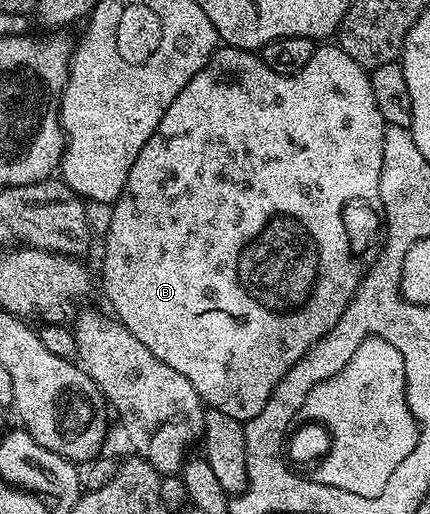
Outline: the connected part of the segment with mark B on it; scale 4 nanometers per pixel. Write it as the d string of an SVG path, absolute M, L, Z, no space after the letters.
M337 44L319 45L312 60L295 74L272 72L257 53L235 46L223 45L215 50L209 64L188 80L184 92L180 92L168 112L164 112L164 120L160 120L156 132L148 136L148 144L140 148L140 156L136 156L136 164L132 164L128 172L124 192L113 203L111 228L104 235L106 251L102 254L102 290L110 301L113 317L122 322L156 360L164 360L168 368L176 368L176 372L196 388L207 407L225 412L237 422L251 422L260 408L268 404L276 384L280 384L283 376L332 329L336 320L340 320L344 308L348 308L364 281L364 270L358 267L359 255L346 250L338 210L342 210L342 202L354 198L354 194L374 198L374 186L380 186L386 127L380 108L376 108L376 96L372 96L369 73Z

